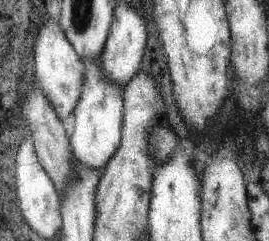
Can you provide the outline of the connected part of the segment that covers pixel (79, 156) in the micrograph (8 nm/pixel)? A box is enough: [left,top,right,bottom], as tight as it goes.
[69,56,123,169]

